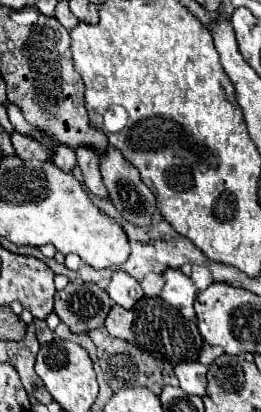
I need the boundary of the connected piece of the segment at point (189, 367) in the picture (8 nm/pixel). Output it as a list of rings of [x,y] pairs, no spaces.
[[[199,361],[193,363],[179,363],[175,367],[175,375],[179,379],[179,387],[183,391],[187,391],[189,395],[205,395],[205,387],[207,387],[207,379],[205,379],[207,367],[201,365]]]

